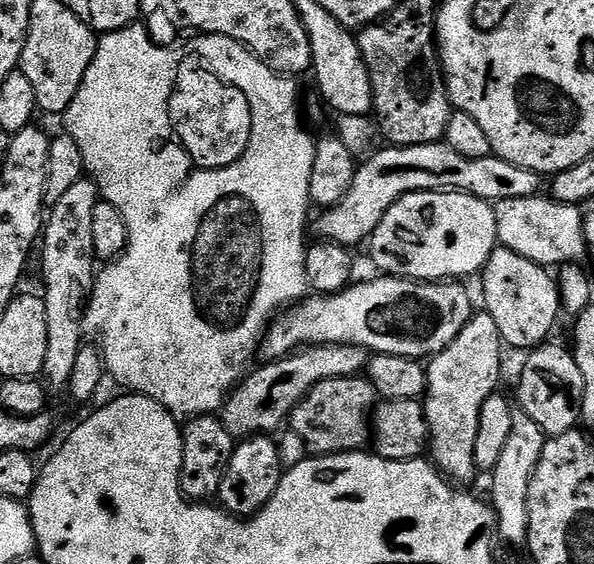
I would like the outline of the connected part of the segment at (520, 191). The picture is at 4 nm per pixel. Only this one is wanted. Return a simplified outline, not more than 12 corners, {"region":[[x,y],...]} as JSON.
{"region":[[442,141],[388,145],[357,166],[321,236],[349,249],[411,191],[495,205],[541,190],[535,171]]}

